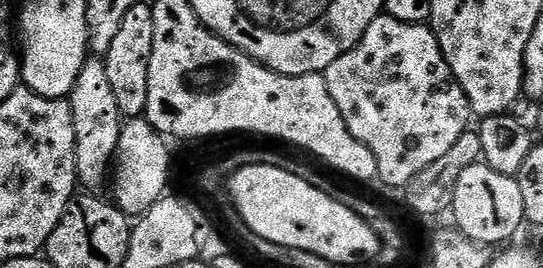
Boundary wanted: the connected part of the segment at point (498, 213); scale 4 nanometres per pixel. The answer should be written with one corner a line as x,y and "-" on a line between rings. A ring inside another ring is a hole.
484,160
471,164
471,168
465,169
463,176
459,176
459,184
455,184
455,200
451,217
454,218
456,229
465,237
486,248
494,248
500,242
505,242
520,226
526,225
525,209
523,208
523,191
519,189
516,177
512,174
495,172

